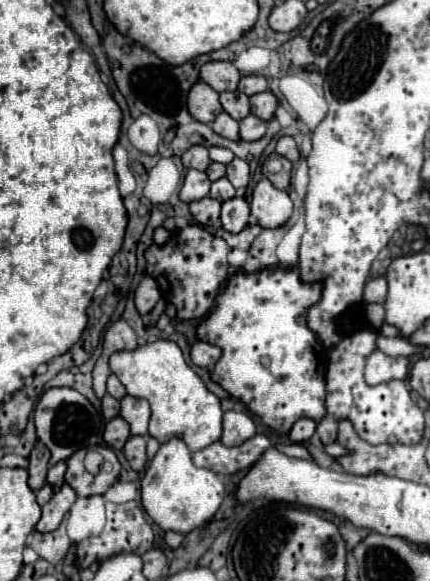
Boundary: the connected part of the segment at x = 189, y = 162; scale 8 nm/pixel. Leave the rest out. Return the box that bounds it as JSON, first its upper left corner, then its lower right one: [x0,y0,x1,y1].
[182,146,210,170]

